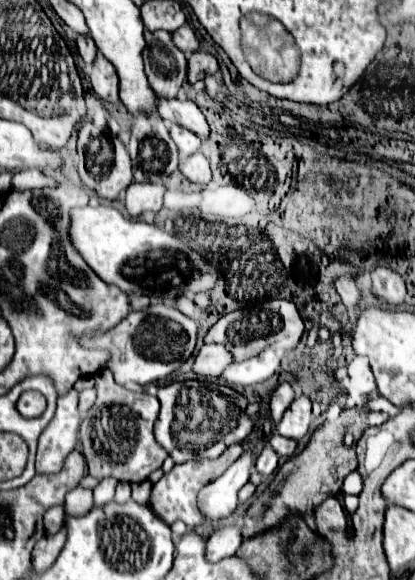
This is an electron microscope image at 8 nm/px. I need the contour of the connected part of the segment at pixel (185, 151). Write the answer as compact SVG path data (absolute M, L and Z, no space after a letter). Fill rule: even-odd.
M170 125L170 135L174 139L174 143L178 145L178 151L180 151L180 159L186 159L190 157L192 153L198 151L200 147L200 137L196 137L196 133L180 127L180 125Z

